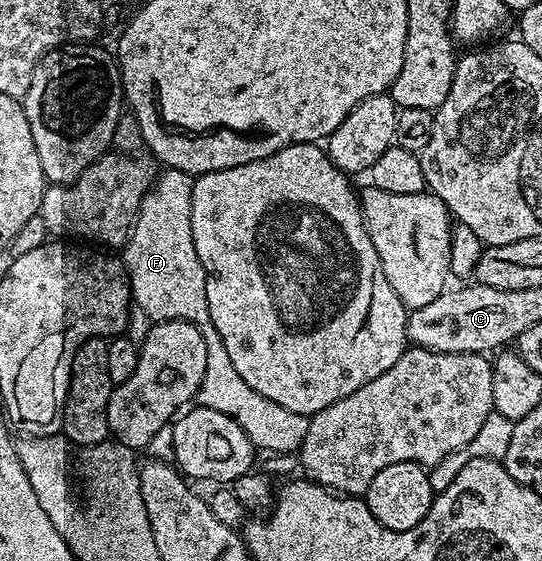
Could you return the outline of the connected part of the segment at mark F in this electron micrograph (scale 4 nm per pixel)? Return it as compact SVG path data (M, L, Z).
M166 167L144 195L134 228L120 253L130 281L133 304L142 308L151 322L187 321L204 335L208 363L198 388L198 405L236 419L255 450L262 452L263 449L277 455L297 454L304 443L304 435L308 435L310 418L288 411L288 407L280 407L280 403L272 403L272 399L264 399L260 391L252 391L252 387L240 379L216 327L210 322L206 272L200 263L200 255L196 255L196 243L192 243L193 186L191 174Z

